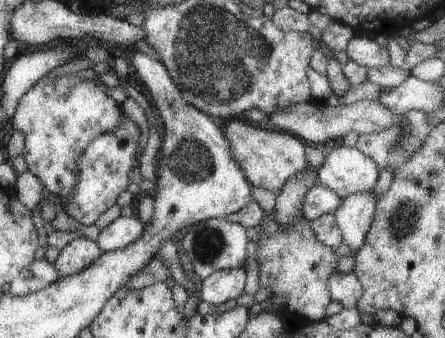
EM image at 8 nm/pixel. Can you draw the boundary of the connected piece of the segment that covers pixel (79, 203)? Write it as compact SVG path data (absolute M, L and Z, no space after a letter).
M125 115L119 128L103 134L90 143L78 165L80 182L76 192L67 203L61 203L63 210L69 216L72 216L79 224L93 225L117 203L119 195L131 185L131 179L129 179L131 169L138 167L135 161L137 161L139 139L141 139L141 129L137 127L137 123L133 123Z

